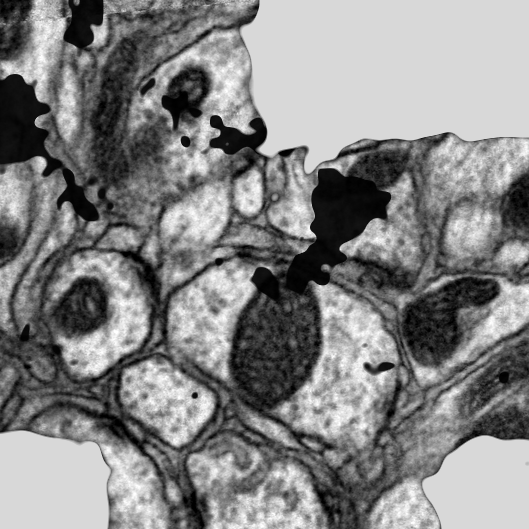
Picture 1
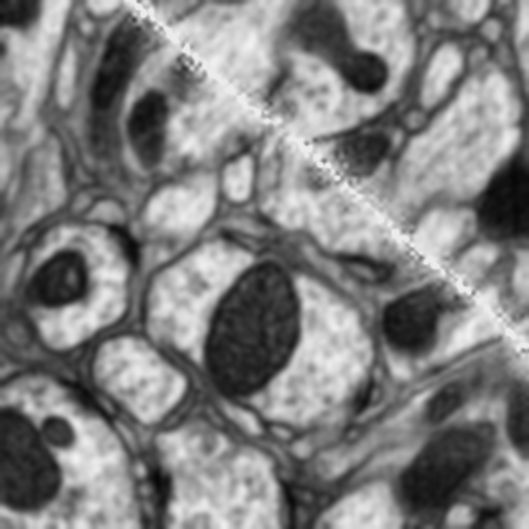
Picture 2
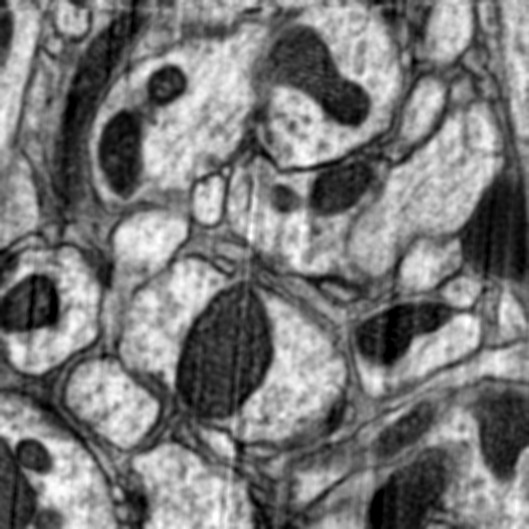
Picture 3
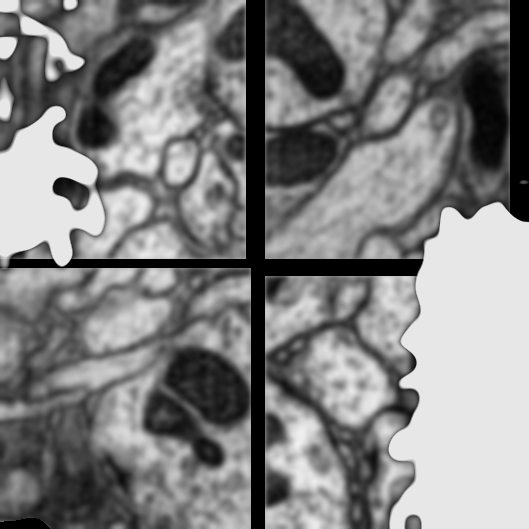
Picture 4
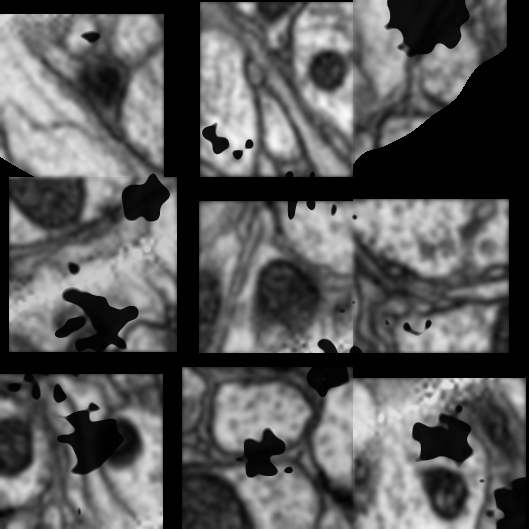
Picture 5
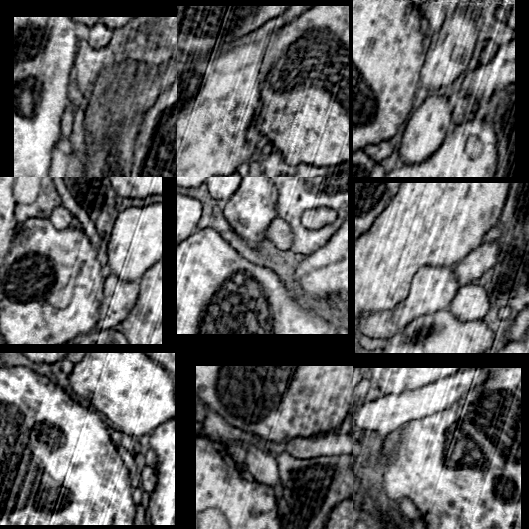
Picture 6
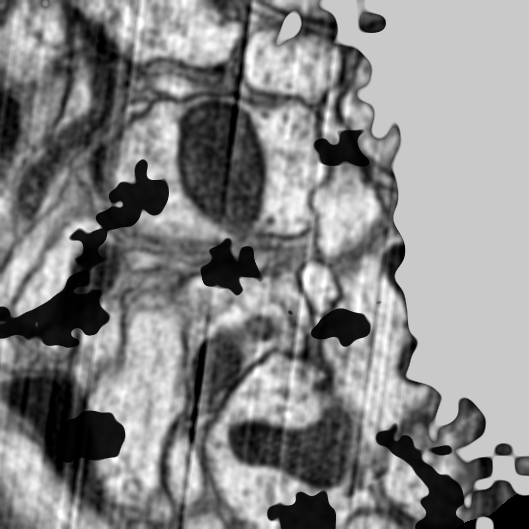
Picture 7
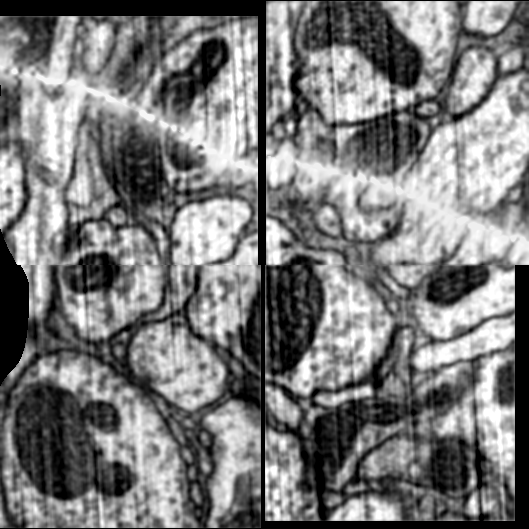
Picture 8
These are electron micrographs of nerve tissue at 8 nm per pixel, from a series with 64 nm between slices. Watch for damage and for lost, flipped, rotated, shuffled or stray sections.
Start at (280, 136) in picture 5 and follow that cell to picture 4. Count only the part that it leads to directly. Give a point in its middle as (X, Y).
(392, 101)

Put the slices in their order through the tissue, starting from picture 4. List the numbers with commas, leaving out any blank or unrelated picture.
4, 6, 8, 7, 3, 2, 1, 5

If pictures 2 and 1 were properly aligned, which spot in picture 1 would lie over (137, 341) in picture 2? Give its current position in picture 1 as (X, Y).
(161, 364)

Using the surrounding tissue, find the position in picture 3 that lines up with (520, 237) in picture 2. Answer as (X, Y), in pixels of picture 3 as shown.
(505, 266)

